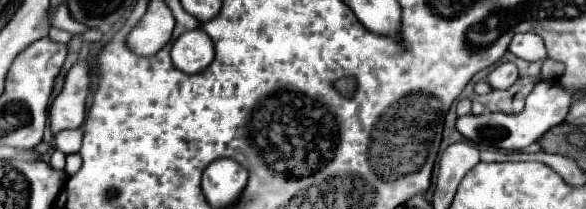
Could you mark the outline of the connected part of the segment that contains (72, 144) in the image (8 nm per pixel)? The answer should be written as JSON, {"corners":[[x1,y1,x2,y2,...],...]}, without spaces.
{"corners":[[74,128,74,130,62,130,54,136,54,144,60,152,64,154,74,154,80,150,80,142,82,142,84,130,82,128]]}

